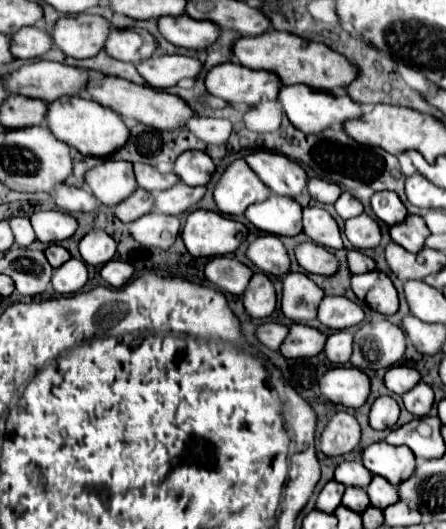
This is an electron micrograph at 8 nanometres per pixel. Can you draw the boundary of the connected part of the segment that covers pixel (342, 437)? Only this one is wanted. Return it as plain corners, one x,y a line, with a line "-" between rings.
340,410
328,420
320,436
320,450
326,456
342,456
354,450
358,442
360,442
360,426
356,418

